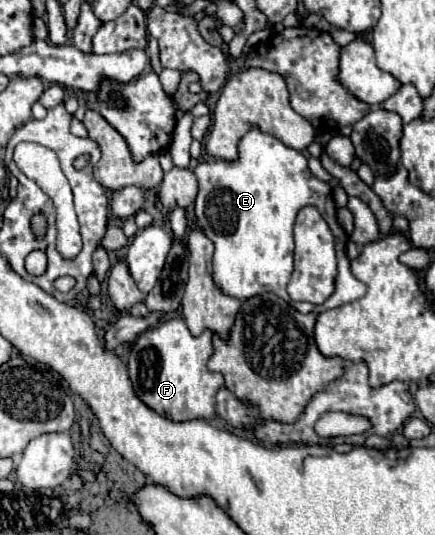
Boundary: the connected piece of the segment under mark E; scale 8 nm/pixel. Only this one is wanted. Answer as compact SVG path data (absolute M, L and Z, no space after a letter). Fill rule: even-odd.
M251 129L239 143L237 161L201 163L193 169L193 173L199 181L195 201L197 225L215 245L213 281L225 295L245 301L255 295L275 293L303 314L316 310L316 306L309 302L291 303L287 293L293 269L293 219L297 211L307 205L317 207L333 231L339 259L335 291L321 306L318 305L318 313L357 301L365 295L365 285L355 279L349 269L349 259L345 253L349 237L337 223L337 207L331 185L327 187L327 183L313 177L303 153L283 145L267 133L259 133L259 129ZM265 243L267 251L261 251Z

